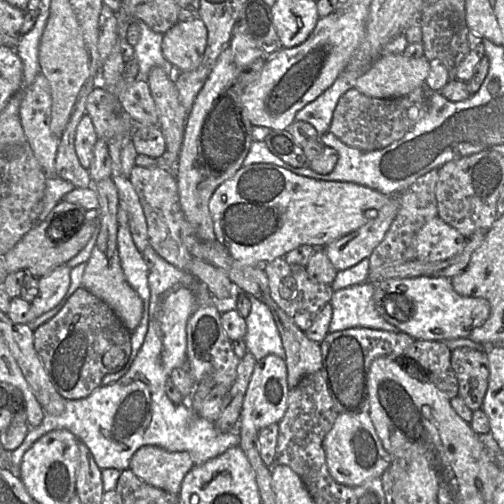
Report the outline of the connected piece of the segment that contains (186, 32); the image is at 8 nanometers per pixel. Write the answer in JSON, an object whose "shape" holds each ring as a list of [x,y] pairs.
{"shape":[[[200,18],[178,21],[163,33],[162,54],[179,72],[191,71],[203,58],[207,35],[207,28]]]}

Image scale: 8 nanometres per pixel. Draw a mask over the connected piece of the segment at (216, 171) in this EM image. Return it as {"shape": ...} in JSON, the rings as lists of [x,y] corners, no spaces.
{"shape":[[[228,45],[218,57],[187,115],[183,143],[176,163],[177,187],[185,220],[194,225],[204,240],[216,240],[209,200],[219,185],[243,167],[253,141],[253,125],[244,115],[241,96],[247,87],[259,79],[266,61],[261,57],[247,66],[239,66],[233,61],[233,53]]]}

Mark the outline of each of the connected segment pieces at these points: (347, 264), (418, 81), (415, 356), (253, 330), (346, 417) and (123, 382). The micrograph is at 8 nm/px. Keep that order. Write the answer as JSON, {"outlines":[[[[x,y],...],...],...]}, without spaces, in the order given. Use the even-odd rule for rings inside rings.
{"outlines":[[[[399,195],[390,196],[389,201],[378,212],[370,215],[365,225],[328,244],[325,253],[333,266],[338,271],[343,271],[369,258],[384,239],[399,206]]],[[[403,54],[378,57],[355,83],[355,89],[373,98],[394,98],[409,94],[426,83],[430,61]]],[[[415,340],[401,355],[409,358],[402,368],[414,378],[431,382],[451,400],[459,395],[451,353],[445,342]]],[[[248,295],[251,310],[245,318],[247,332],[244,341],[257,362],[274,354],[285,360],[286,353],[273,315],[266,304]]],[[[369,412],[339,414],[323,440],[323,448],[331,476],[336,482],[345,486],[355,487],[368,480],[381,478],[392,463],[389,453],[384,449],[376,433]]],[[[158,258],[148,274],[150,287],[149,324],[145,340],[127,373],[111,385],[100,386],[91,395],[78,400],[65,401],[65,409],[60,415],[44,413],[40,425],[30,428],[21,445],[11,452],[11,463],[18,474],[24,453],[41,436],[52,430],[65,429],[82,441],[92,453],[97,466],[102,469],[105,492],[115,490],[121,471],[129,469],[132,455],[144,445],[154,445],[170,452],[188,452],[194,465],[202,464],[225,452],[230,447],[239,446],[238,430],[220,432],[215,423],[199,416],[187,401],[174,404],[166,395],[165,384],[174,368],[186,366],[187,362],[187,322],[198,306],[196,294],[200,283],[190,272],[181,270],[162,258]]]]}

